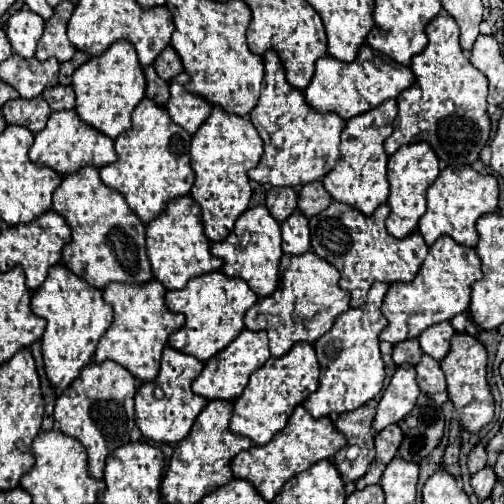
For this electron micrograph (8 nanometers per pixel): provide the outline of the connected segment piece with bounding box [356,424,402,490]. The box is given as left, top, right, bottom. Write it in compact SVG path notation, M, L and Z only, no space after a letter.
M390 424L388 428L384 428L380 434L376 434L374 438L374 446L376 446L376 458L370 464L370 470L356 482L356 488L362 490L370 484L378 484L380 476L386 468L386 464L396 456L396 450L402 442L402 430L398 428L398 424Z

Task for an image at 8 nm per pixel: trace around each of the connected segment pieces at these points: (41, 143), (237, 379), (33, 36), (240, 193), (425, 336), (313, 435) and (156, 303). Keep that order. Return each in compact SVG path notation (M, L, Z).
M62 110L62 112L52 112L46 128L34 136L34 144L30 148L30 160L34 160L36 164L44 164L46 168L54 168L54 172L58 172L60 176L68 176L84 166L102 168L106 164L112 164L116 160L116 150L112 138L84 124L74 110Z
M244 330L234 344L230 344L228 348L224 348L222 352L218 352L216 356L212 356L206 364L204 370L200 372L200 376L192 382L192 390L198 396L204 396L206 400L236 400L242 390L248 384L248 378L254 370L258 370L262 364L266 364L266 360L270 358L270 350L268 350L268 338L266 332L252 332L252 330Z
M28 8L18 10L14 16L10 16L6 24L6 34L12 44L12 50L22 58L34 58L36 44L42 38L42 32L44 20Z
M218 106L212 108L210 118L192 136L190 156L196 180L190 196L202 208L204 232L212 242L226 240L238 216L248 210L252 196L248 170L258 164L262 152L262 138L258 136L254 124L248 118L228 114Z
M438 322L430 328L426 328L418 338L422 352L432 356L434 360L442 360L450 350L452 334L454 334L454 328L450 322Z
M296 406L294 414L290 416L286 428L280 434L276 434L266 446L252 446L250 450L234 456L230 468L234 472L234 478L252 482L258 494L266 502L272 502L286 480L314 466L320 460L332 460L334 454L344 446L346 438L336 430L330 418L312 418L304 406Z
M152 280L144 286L130 286L112 282L104 288L104 300L114 308L114 320L108 332L100 338L94 362L102 364L104 360L114 360L122 364L134 378L140 382L154 382L160 368L160 356L168 342L168 336L182 328L184 316L168 312L164 304L164 286L158 280Z

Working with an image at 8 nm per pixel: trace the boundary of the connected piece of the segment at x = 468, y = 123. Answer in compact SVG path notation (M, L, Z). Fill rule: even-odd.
M440 14L436 16L428 26L428 46L424 52L412 58L412 72L416 76L414 86L410 86L406 92L402 92L396 102L398 102L398 116L394 124L394 134L384 142L386 154L394 154L400 146L414 144L414 142L428 142L432 150L436 152L438 160L442 166L472 166L478 162L482 148L488 144L490 138L490 116L486 120L486 96L488 96L488 80L486 76L476 70L470 60L464 56L460 44L458 44L458 24L454 22L452 16Z

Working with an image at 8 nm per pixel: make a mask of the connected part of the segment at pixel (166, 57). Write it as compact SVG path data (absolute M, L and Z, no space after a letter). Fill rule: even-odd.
M168 46L154 62L154 70L158 72L158 76L162 76L162 80L172 80L174 76L178 76L184 68L182 68L182 60L180 56L174 52L172 46Z

